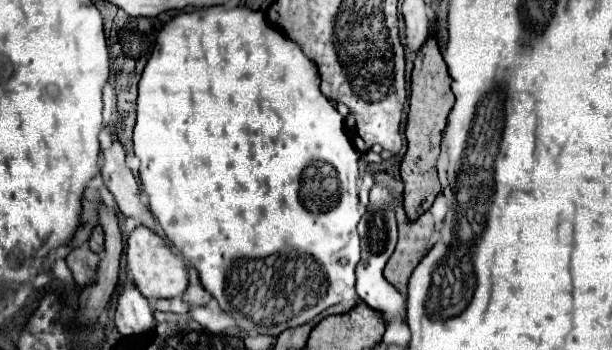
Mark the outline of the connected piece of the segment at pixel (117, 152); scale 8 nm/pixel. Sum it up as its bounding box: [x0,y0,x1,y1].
[102,133,158,233]

